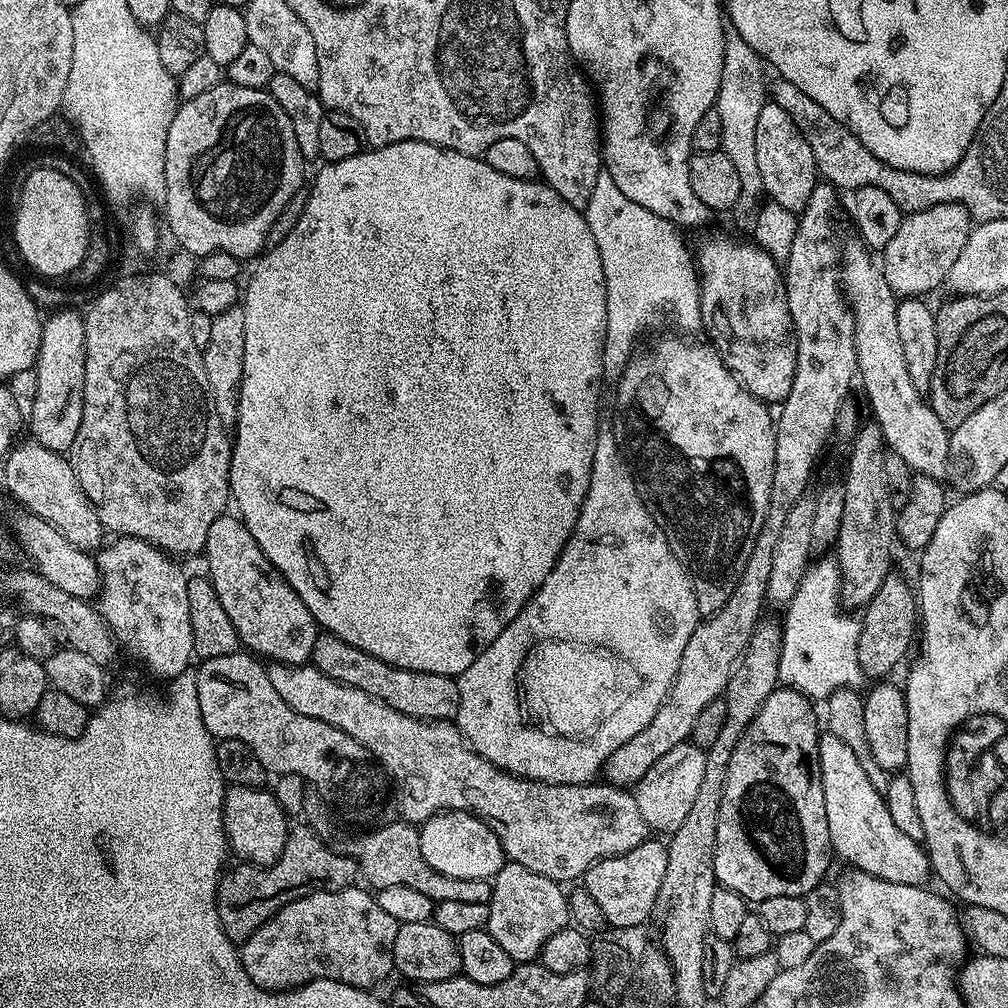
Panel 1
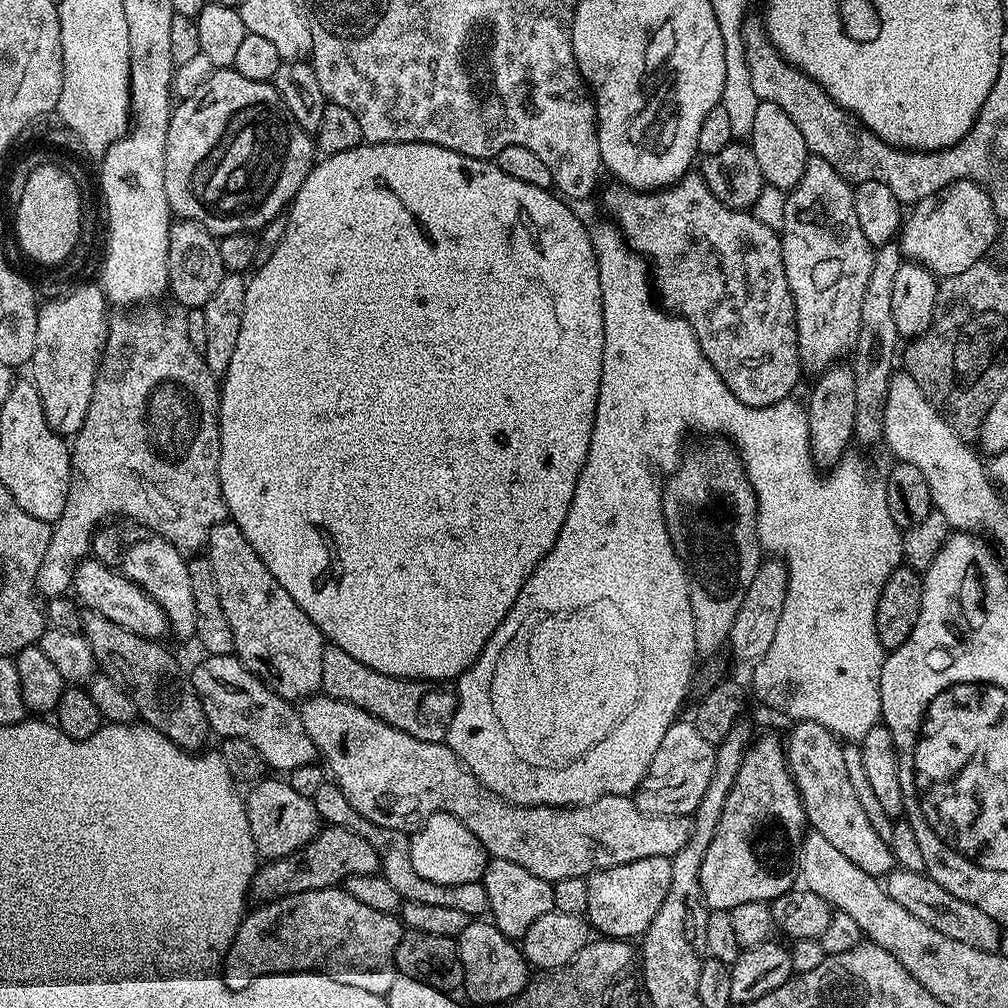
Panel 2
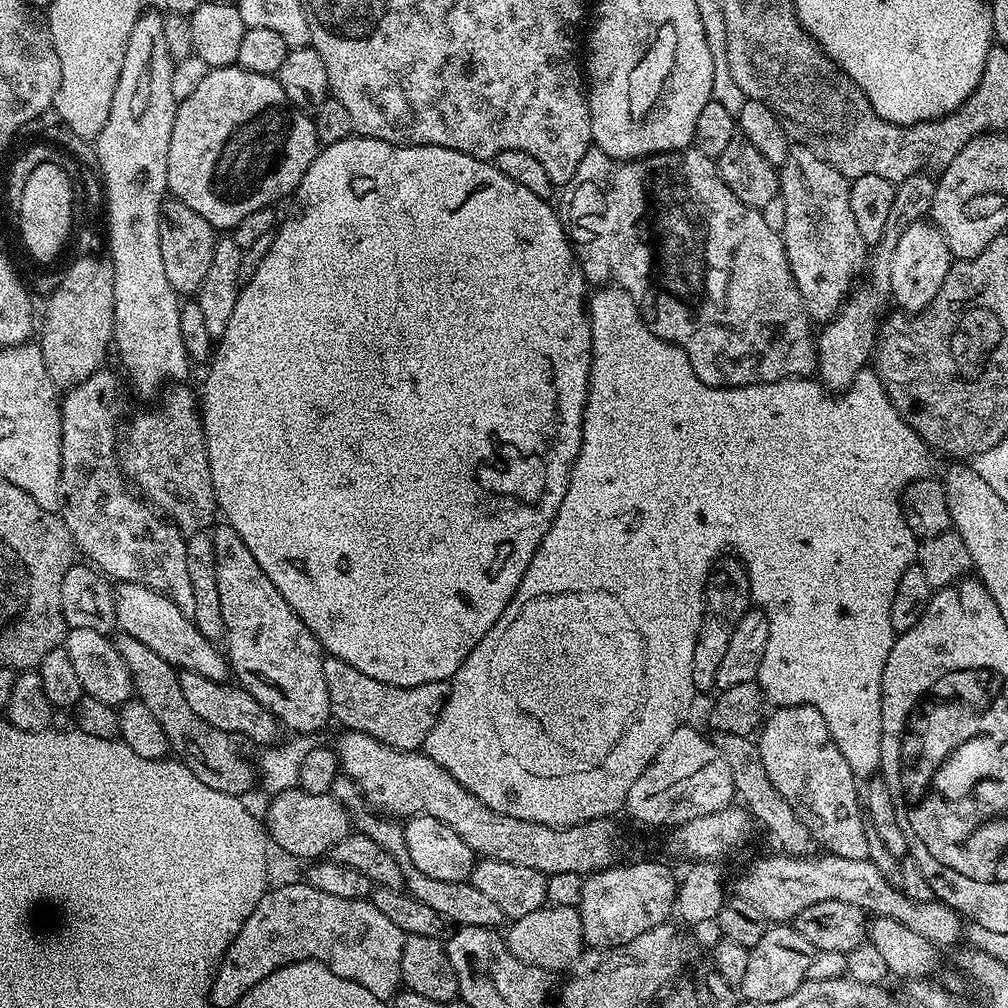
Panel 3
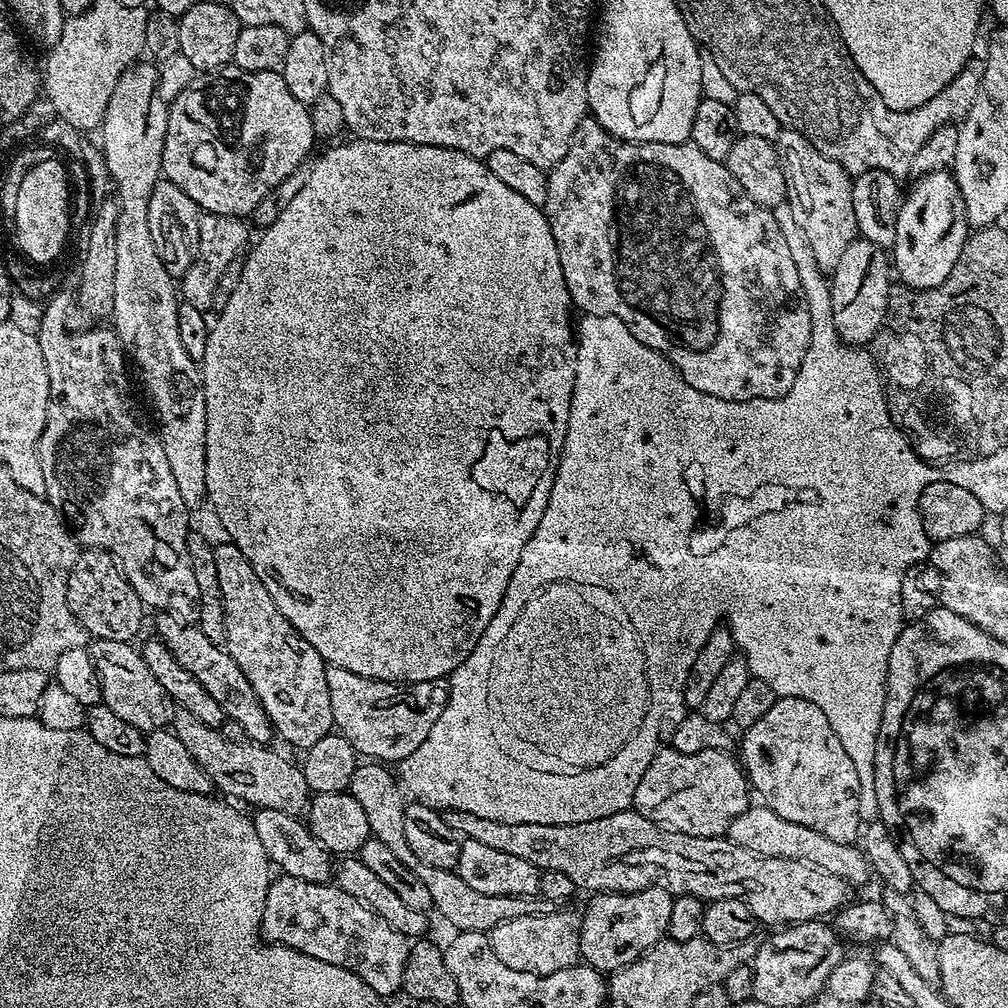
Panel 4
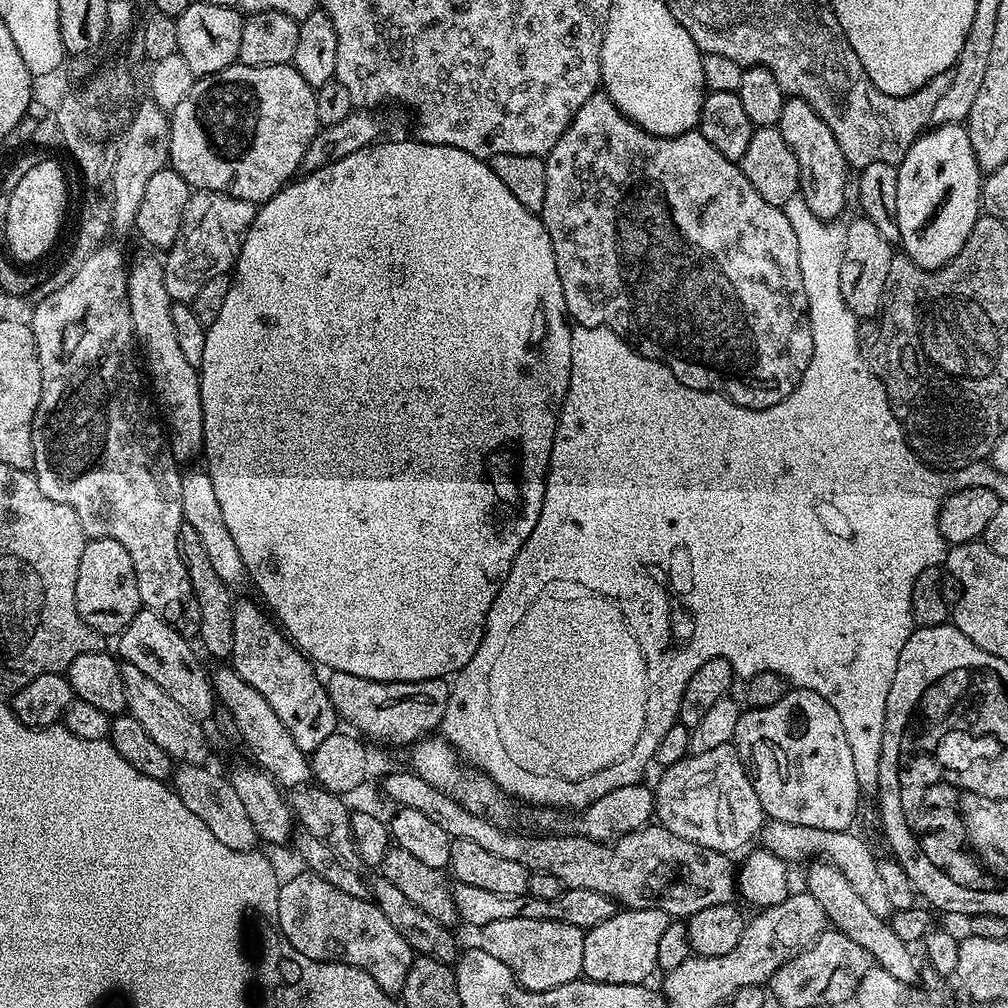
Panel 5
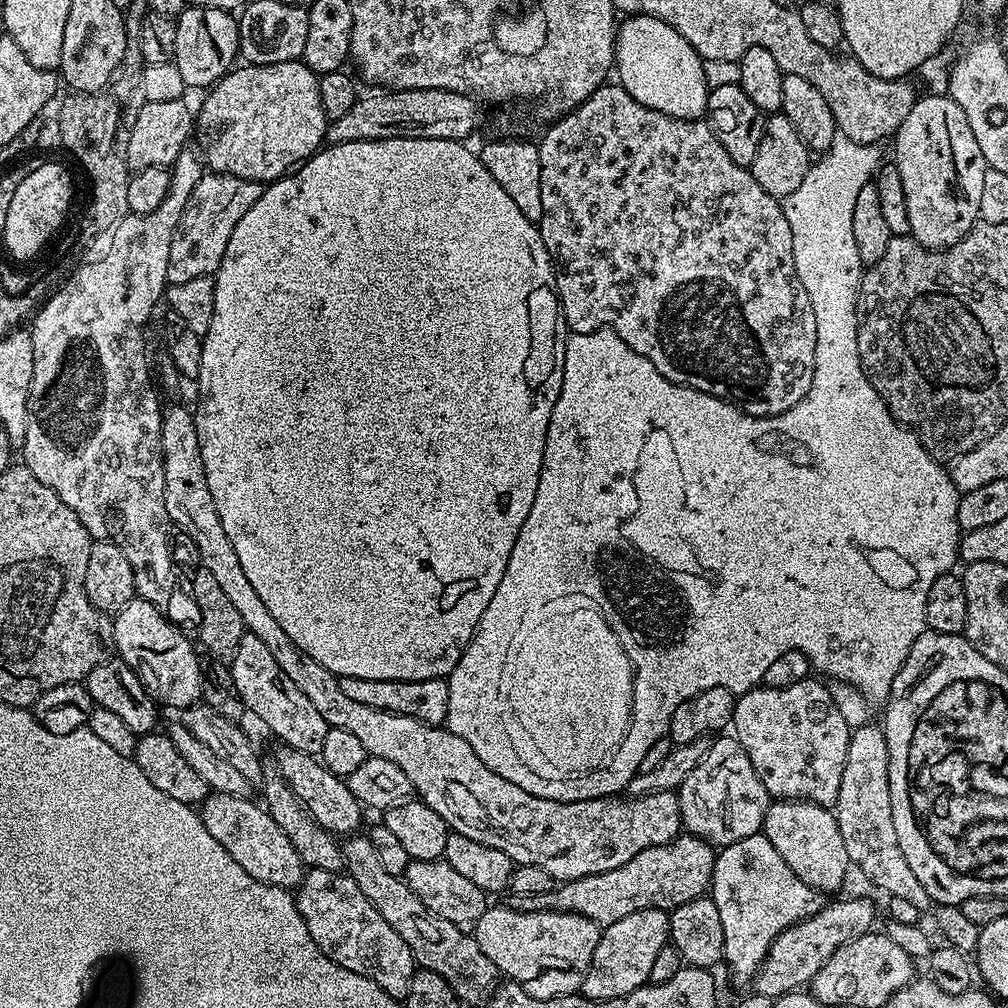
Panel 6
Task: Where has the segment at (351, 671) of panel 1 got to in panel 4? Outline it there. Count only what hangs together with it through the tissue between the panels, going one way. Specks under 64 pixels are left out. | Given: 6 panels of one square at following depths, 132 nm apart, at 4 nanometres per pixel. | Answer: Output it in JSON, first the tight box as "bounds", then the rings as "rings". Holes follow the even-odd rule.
{"bounds":[326,664,448,762],"rings":[[[333,664],[326,667],[326,687],[330,690],[330,710],[335,731],[349,740],[357,754],[372,762],[399,762],[414,754],[414,750],[426,742],[426,734],[430,734],[434,722],[442,718],[442,710],[448,701],[447,679],[417,684],[391,684],[371,680],[362,674],[350,674],[350,670],[342,670],[342,666]]]}

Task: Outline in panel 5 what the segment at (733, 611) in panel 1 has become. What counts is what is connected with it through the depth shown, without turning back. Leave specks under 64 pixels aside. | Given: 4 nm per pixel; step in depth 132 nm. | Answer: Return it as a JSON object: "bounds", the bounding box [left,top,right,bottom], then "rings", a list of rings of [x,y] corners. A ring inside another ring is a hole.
{"bounds":[778,96,850,222],"rings":[[[801,96],[785,99],[778,127],[782,138],[786,138],[786,146],[790,146],[790,150],[794,150],[794,158],[798,158],[799,195],[803,196],[806,206],[810,206],[815,216],[829,222],[835,221],[848,196],[850,200],[850,169],[842,150],[838,150],[838,138],[830,134],[830,126],[818,118],[810,102]]]}

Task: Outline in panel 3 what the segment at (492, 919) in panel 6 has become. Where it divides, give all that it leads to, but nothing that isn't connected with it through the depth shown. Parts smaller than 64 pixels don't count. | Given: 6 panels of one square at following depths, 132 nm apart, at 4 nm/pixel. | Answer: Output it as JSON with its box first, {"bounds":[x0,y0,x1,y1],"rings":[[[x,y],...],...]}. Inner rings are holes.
{"bounds":[506,906,586,974],"rings":[[[545,906],[530,914],[522,914],[522,918],[511,921],[507,928],[506,943],[510,954],[530,966],[538,966],[549,974],[557,974],[556,972],[560,971],[563,973],[571,969],[572,963],[586,948],[582,934],[582,918],[575,908]]]}

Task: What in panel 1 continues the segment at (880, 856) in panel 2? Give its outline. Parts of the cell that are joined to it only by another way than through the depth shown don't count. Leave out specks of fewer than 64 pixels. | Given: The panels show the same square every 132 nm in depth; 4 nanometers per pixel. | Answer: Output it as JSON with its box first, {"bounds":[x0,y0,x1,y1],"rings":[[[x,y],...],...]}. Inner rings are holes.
{"bounds":[816,731,933,885],"rings":[[[825,731],[816,747],[822,790],[826,794],[826,822],[830,826],[832,852],[840,855],[867,876],[899,884],[927,885],[933,875],[932,864],[921,841],[910,838],[898,830],[886,810],[884,793],[874,790],[874,782],[866,778],[862,762],[858,762],[854,750],[834,733]]]}

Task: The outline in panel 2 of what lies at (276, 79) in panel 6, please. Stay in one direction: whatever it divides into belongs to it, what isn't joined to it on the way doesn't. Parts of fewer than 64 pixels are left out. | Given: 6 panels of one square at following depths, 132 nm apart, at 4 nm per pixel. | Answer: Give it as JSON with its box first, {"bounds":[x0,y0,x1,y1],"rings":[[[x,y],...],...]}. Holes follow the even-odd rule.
{"bounds":[164,67,313,238],"rings":[[[233,67],[221,68],[213,72],[202,90],[194,90],[172,109],[164,167],[168,206],[179,219],[201,224],[217,238],[235,232],[256,232],[291,205],[302,182],[313,171],[312,152],[313,137],[294,122],[294,114],[290,114],[272,83],[242,78]]]}

